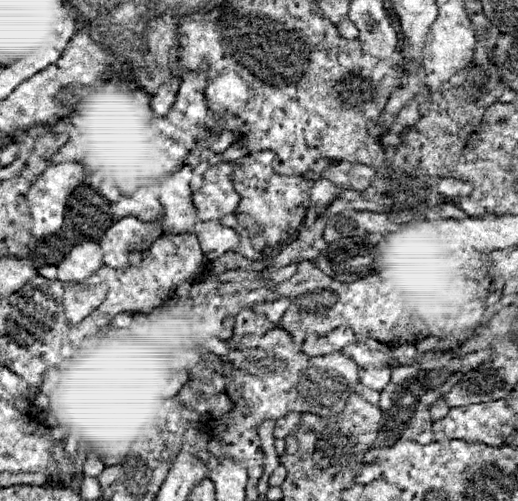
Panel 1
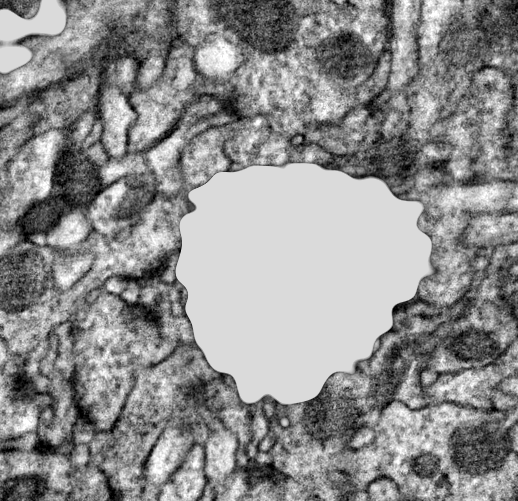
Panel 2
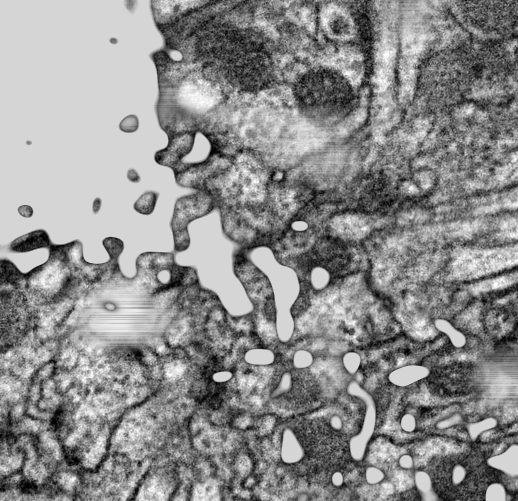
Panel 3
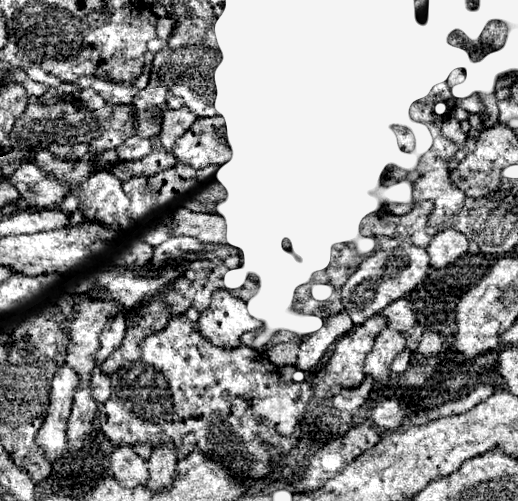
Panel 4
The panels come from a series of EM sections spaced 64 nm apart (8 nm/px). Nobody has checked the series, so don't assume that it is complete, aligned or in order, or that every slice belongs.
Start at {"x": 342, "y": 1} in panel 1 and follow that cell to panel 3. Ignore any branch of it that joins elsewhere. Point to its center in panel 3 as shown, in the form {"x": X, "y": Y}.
{"x": 302, "y": 16}

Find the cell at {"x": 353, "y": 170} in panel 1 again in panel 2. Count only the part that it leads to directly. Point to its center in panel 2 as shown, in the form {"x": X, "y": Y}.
{"x": 361, "y": 140}

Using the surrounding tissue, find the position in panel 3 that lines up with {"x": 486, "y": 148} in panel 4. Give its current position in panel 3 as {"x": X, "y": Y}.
{"x": 18, "y": 386}

